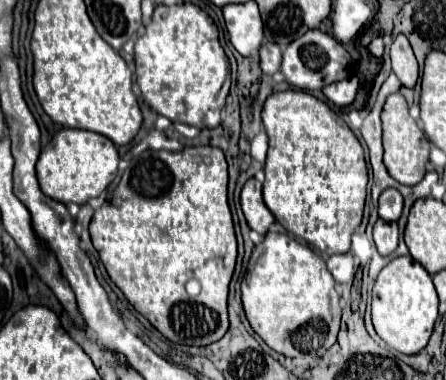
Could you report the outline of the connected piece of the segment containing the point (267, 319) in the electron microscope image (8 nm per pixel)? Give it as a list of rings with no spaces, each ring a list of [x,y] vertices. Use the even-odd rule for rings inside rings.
[[[266,233],[264,241],[254,247],[240,289],[246,319],[270,349],[286,357],[316,359],[322,357],[326,349],[330,349],[336,341],[340,327],[340,303],[334,295],[334,279],[326,269],[324,259],[310,251],[310,247],[298,243],[288,233]]]

